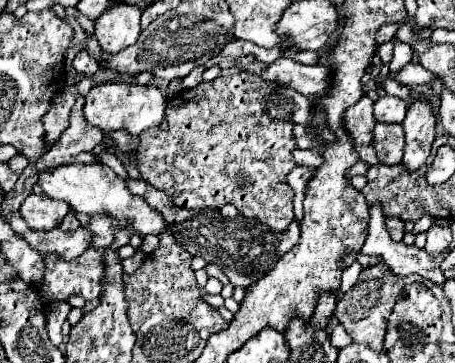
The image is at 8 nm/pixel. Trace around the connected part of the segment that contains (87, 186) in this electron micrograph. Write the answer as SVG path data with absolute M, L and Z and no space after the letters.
M64 164L52 170L42 170L38 172L38 184L44 190L44 194L48 194L50 198L56 200L64 200L70 204L70 208L74 208L76 212L82 214L92 214L92 212L108 212L112 218L120 220L132 220L128 230L120 230L120 234L116 234L116 242L111 248L118 250L122 246L126 246L130 241L132 232L140 232L142 236L146 234L158 234L166 228L166 222L160 220L160 214L156 214L140 196L134 196L126 182L120 180L108 166L104 164Z

